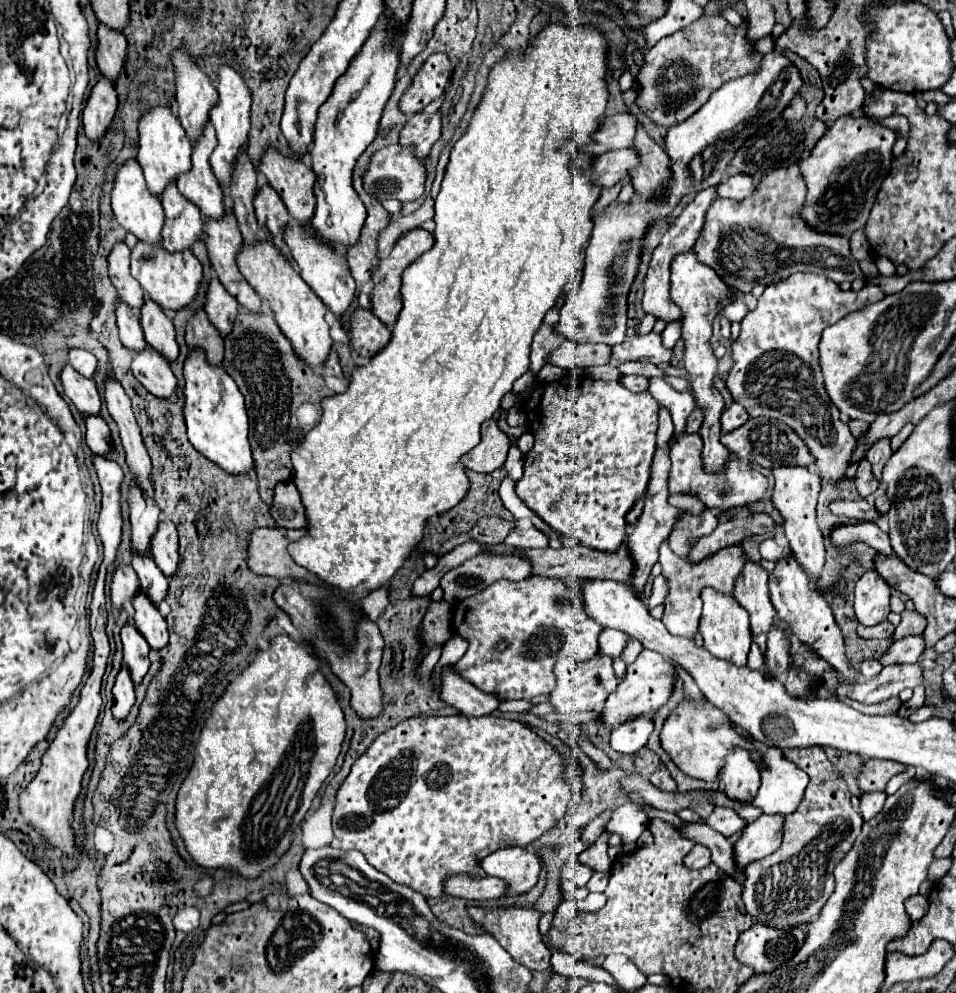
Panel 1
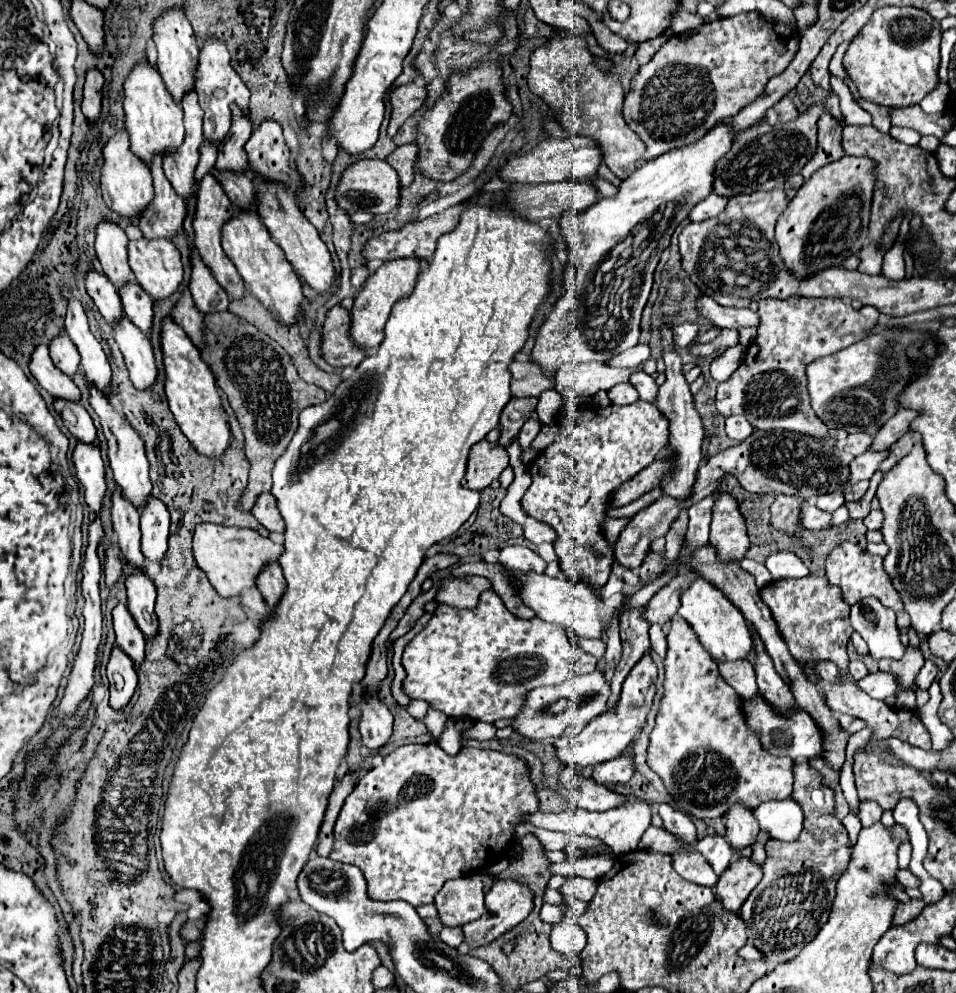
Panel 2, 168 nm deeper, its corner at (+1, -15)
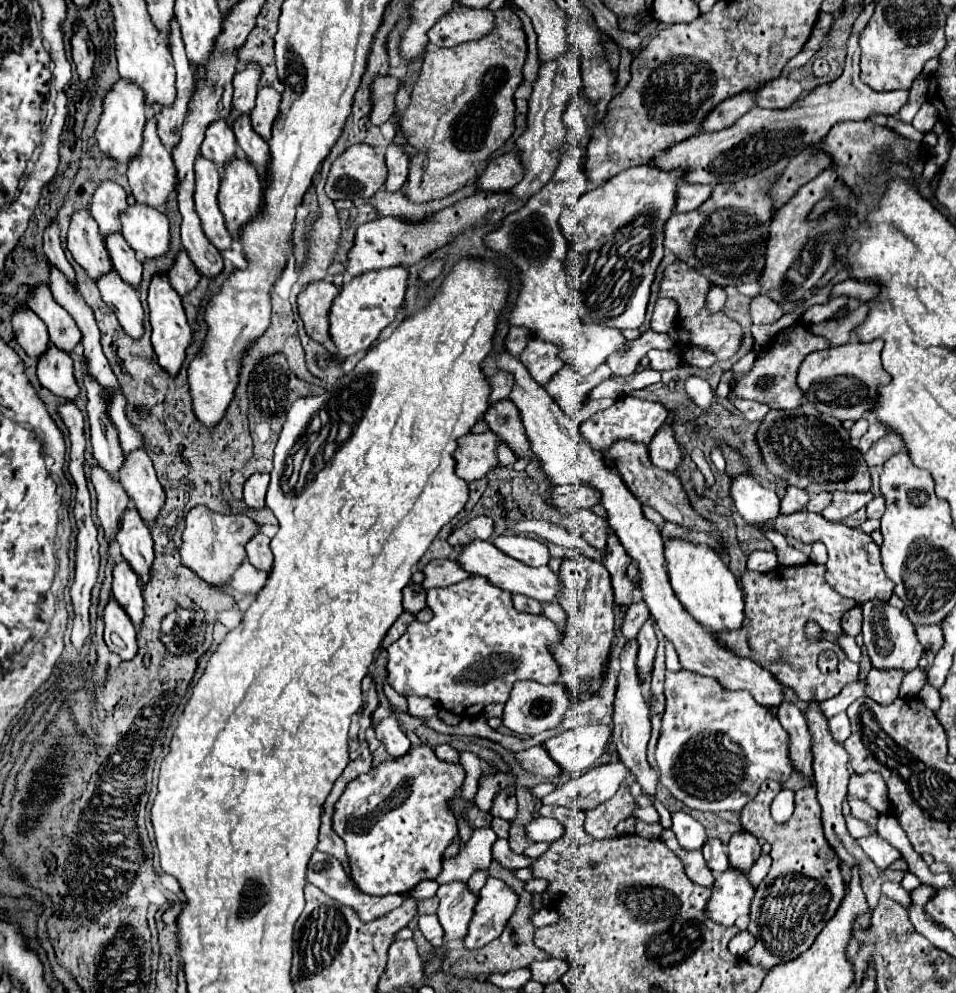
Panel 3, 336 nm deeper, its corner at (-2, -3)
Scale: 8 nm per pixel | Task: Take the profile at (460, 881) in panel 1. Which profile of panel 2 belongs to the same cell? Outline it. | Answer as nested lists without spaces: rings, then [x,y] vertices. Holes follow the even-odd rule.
[[[504,859],[488,869],[488,875],[473,873],[464,878],[448,880],[436,894],[436,908],[444,926],[464,926],[484,914],[484,879],[496,877],[509,865]]]

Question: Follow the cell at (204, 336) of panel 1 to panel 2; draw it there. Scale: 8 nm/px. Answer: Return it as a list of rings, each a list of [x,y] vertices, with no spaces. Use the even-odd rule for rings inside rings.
[[[184,292],[176,308],[172,310],[174,322],[188,334],[188,338],[194,342],[194,346],[204,348],[204,316],[196,310],[190,292]]]

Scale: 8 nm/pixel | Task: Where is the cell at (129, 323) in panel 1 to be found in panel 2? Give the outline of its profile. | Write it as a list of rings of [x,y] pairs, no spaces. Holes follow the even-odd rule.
[[[90,270],[86,278],[86,290],[110,326],[118,324],[124,318],[120,294],[116,288],[112,288],[112,282],[104,274],[100,274],[98,270]]]

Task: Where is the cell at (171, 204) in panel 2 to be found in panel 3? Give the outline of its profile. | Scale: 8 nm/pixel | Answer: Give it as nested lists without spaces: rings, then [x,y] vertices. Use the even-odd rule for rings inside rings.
[[[147,118],[147,124],[143,128],[143,148],[139,150],[139,158],[135,156],[135,160],[131,164],[127,164],[127,178],[131,184],[131,192],[135,196],[137,202],[149,204],[153,208],[161,206],[167,202],[169,194],[177,188],[177,180],[175,180],[175,164],[171,160],[171,152],[167,152],[167,148],[163,148],[159,136],[157,136],[157,126],[155,126],[155,118]]]

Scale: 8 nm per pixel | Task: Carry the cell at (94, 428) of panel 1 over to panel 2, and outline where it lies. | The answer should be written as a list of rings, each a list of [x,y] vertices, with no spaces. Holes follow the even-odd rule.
[[[54,400],[56,410],[64,418],[64,426],[74,434],[78,440],[84,440],[86,444],[96,444],[96,428],[92,424],[90,414],[82,408],[82,404],[74,404],[68,400]]]

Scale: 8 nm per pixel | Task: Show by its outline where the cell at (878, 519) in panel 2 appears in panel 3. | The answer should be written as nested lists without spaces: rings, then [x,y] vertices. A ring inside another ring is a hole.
[[[883,496],[873,498],[873,500],[867,504],[867,518],[881,518],[883,512],[885,512],[885,500],[883,500]]]

